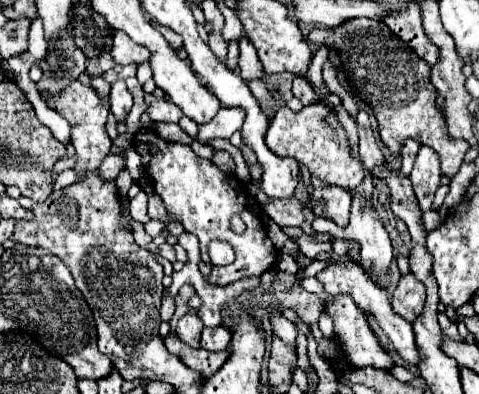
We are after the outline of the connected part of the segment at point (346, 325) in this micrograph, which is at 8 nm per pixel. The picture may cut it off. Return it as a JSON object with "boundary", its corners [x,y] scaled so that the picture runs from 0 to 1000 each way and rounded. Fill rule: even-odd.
{"boundary":[[[727,749],[701,754],[697,769],[681,774],[676,794],[697,805],[697,845],[714,865],[722,911],[739,931],[764,926],[785,926],[789,937],[823,931],[814,896],[793,876],[760,794],[743,779],[743,769]]]}

